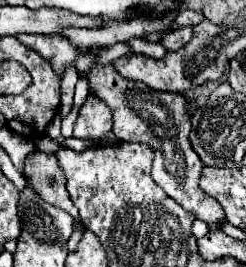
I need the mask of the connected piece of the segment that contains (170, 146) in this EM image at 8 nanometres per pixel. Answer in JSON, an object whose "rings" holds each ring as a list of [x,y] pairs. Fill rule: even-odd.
{"rings":[[[18,35],[18,39],[28,45],[30,49],[38,51],[44,59],[48,59],[58,75],[64,73],[64,69],[76,61],[80,75],[88,75],[90,79],[90,91],[96,93],[112,111],[114,117],[114,135],[120,141],[134,141],[134,143],[144,143],[154,151],[154,161],[152,161],[152,179],[156,185],[160,185],[178,205],[182,205],[186,211],[194,213],[196,219],[202,219],[208,225],[220,225],[226,223],[222,205],[206,195],[200,185],[200,173],[204,169],[204,163],[192,149],[188,141],[190,133],[190,113],[186,111],[186,97],[178,93],[162,93],[162,91],[150,91],[144,83],[134,83],[122,79],[112,65],[96,65],[96,53],[100,49],[92,51],[76,51],[68,39],[62,35]]]}

